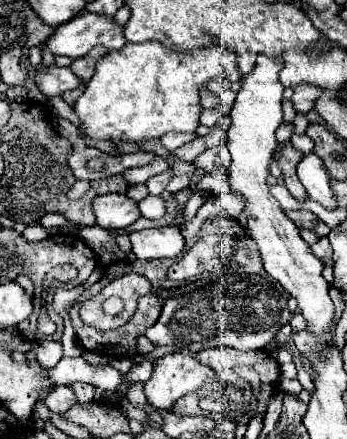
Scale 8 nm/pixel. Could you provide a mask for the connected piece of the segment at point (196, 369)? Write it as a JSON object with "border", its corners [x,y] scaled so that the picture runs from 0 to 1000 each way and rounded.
{"border":[[[484,806],[444,829],[444,852],[415,875],[415,893],[438,925],[490,934],[530,897],[605,875],[622,875],[617,847],[576,829],[559,806]]]}

